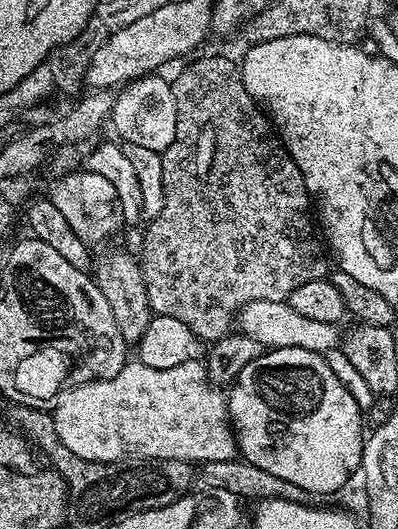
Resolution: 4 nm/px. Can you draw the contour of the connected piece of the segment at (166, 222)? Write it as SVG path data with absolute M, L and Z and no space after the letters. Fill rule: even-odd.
M199 58L196 62L190 62L191 61L188 61L186 63L188 66L185 67L176 78L173 78L173 81L171 82L173 100L177 104L177 136L173 136L173 144L169 144L169 148L165 148L161 155L161 172L163 173L163 207L156 218L150 219L150 221L146 223L147 231L143 234L143 258L141 254L141 267L152 315L164 314L165 316L173 316L177 320L181 320L181 324L187 324L191 331L199 337L200 342L204 344L212 344L218 341L219 338L232 333L233 327L237 322L237 315L246 302L256 302L257 300L277 300L278 302L286 302L287 297L290 296L294 290L301 288L301 284L309 284L309 280L317 280L318 278L324 277L324 275L328 273L328 270L327 262L323 259L323 250L325 254L324 243L320 241L320 239L320 243L315 239L315 230L317 234L317 226L313 221L313 203L311 195L308 194L307 189L305 188L305 180L301 176L297 164L289 156L289 152L284 148L283 143L279 141L276 131L273 129L272 123L269 121L266 113L261 109L259 103L253 101L249 96L249 92L243 83L243 75L240 67L236 65L236 63L234 66L234 64L227 58Z

